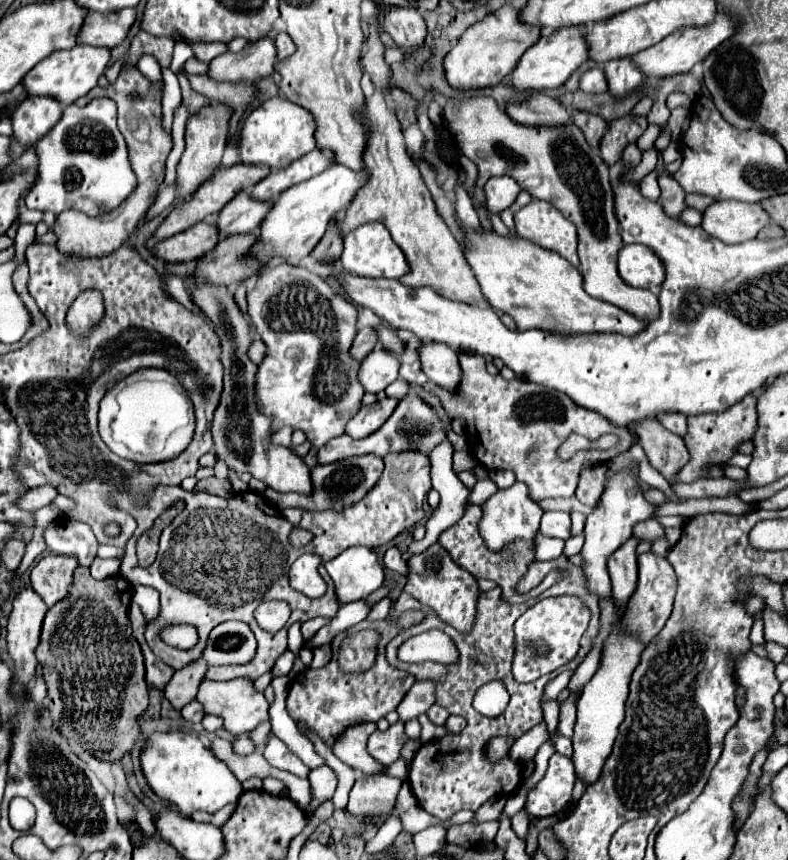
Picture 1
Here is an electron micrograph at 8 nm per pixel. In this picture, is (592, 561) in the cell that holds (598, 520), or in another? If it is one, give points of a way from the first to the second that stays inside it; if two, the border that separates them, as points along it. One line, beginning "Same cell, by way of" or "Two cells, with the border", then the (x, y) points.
Same cell, by way of (596, 541)

